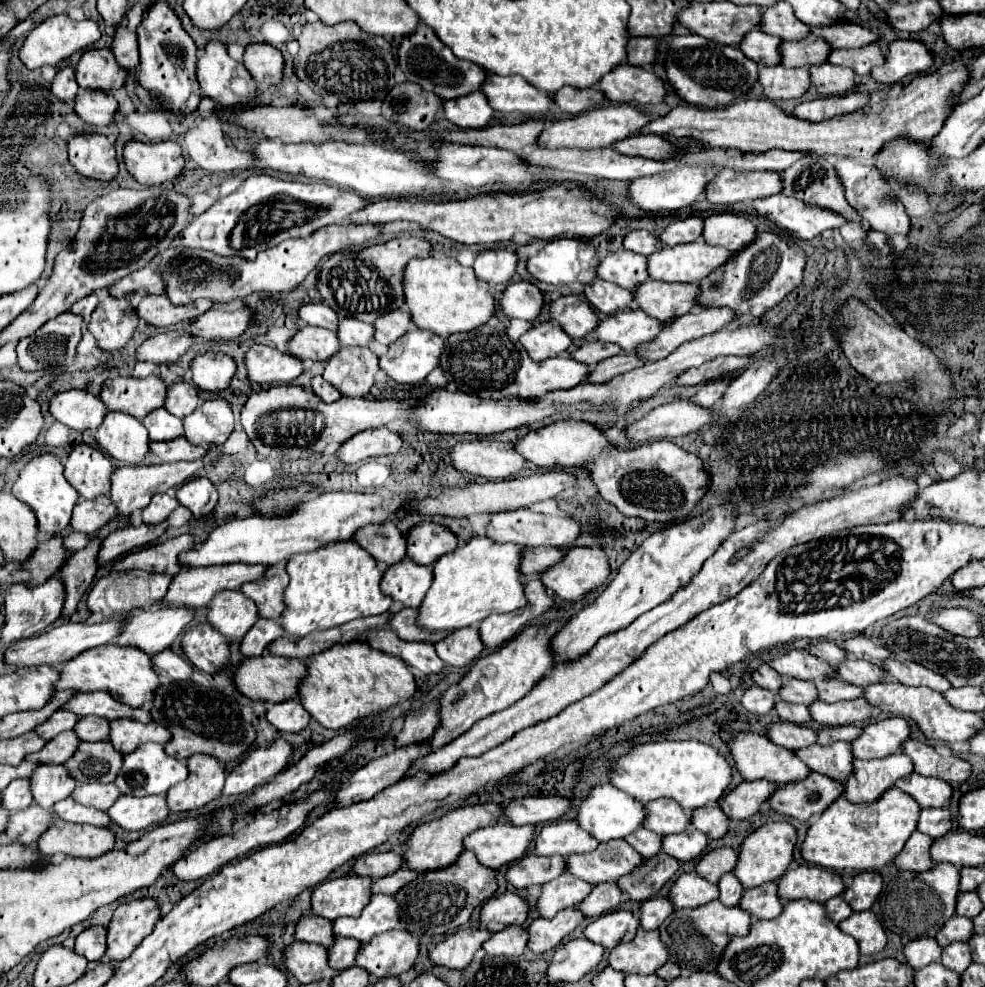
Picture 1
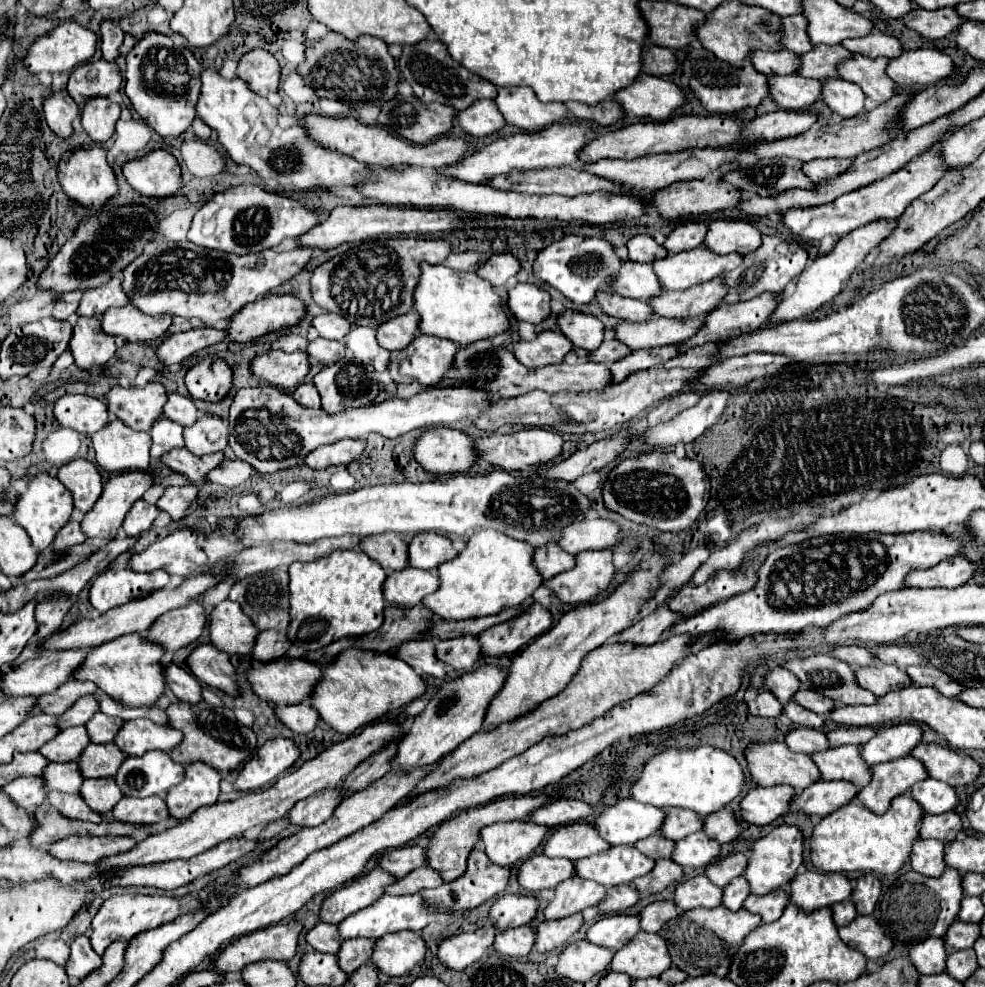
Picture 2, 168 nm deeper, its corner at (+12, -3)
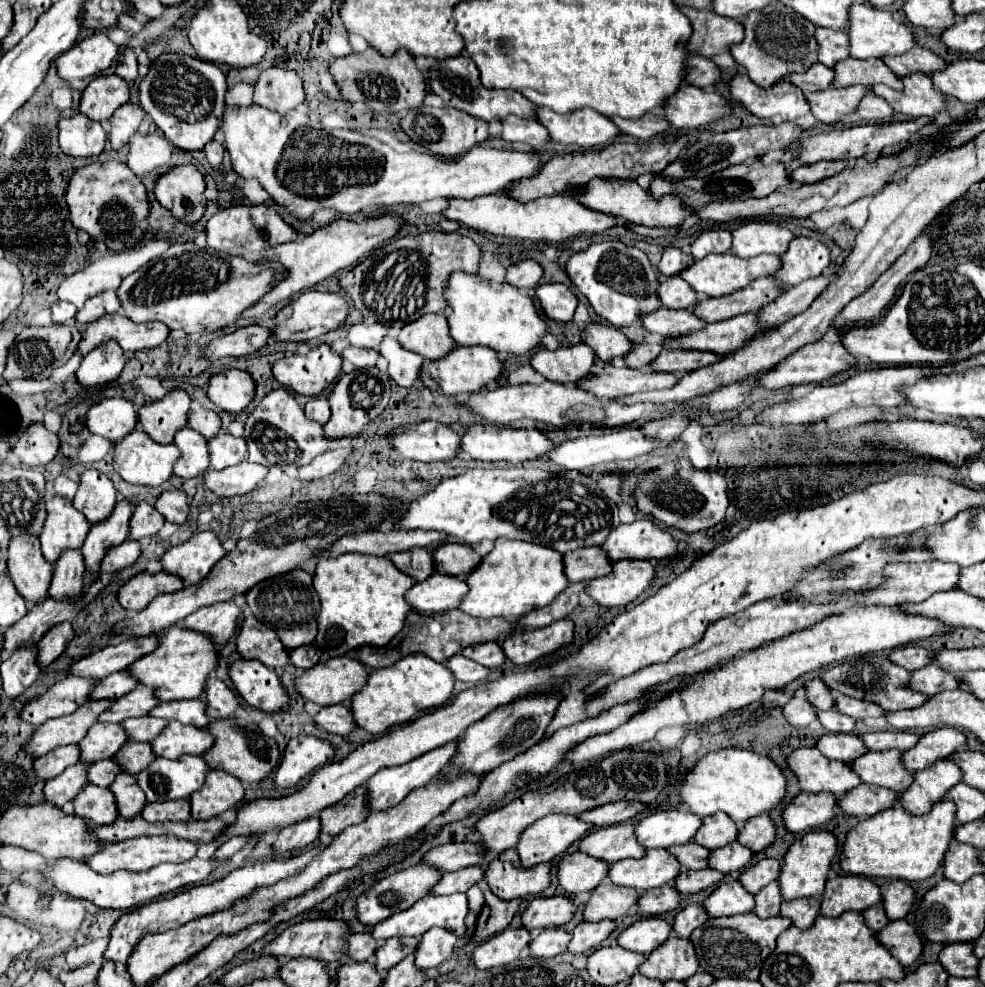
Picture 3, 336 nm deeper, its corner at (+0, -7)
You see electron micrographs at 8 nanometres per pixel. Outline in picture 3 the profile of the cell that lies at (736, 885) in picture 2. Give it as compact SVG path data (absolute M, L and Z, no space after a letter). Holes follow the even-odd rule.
M774 881L774 883L770 883L766 889L762 889L756 895L756 909L754 909L754 913L758 917L778 917L780 903L782 903L780 883Z

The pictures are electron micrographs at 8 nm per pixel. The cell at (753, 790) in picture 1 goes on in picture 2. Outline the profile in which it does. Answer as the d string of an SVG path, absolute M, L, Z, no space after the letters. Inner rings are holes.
M786 785L754 787L740 801L740 817L752 825L768 825L790 811L794 789Z

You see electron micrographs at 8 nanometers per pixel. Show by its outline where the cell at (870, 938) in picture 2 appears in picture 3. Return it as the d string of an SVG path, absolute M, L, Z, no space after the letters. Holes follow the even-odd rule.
M892 921L890 927L886 927L886 931L878 931L876 937L896 959L900 959L904 967L910 967L922 955L924 941L906 921Z

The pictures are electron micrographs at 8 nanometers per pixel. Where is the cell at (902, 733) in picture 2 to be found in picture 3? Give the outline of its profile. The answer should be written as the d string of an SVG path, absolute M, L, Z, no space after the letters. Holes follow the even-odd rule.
M940 727L930 733L926 733L918 747L912 747L910 751L904 751L904 763L910 767L910 771L926 769L938 759L950 759L954 753L962 751L966 747L966 735L954 727Z

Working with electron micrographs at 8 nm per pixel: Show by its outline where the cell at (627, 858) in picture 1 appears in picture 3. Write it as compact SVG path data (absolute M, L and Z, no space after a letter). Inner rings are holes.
M650 849L642 859L626 859L610 865L610 881L616 885L648 891L674 881L680 873L680 861L666 849Z

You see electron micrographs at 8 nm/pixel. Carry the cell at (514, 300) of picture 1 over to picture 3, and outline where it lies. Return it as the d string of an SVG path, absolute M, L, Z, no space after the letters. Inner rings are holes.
M544 283L536 289L536 295L548 319L562 323L572 321L574 311L578 307L578 297L564 283Z

